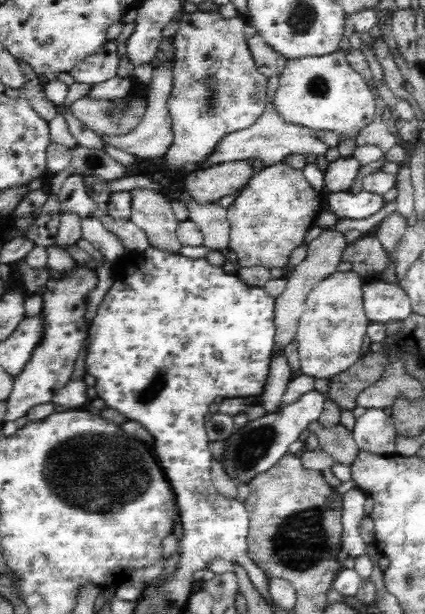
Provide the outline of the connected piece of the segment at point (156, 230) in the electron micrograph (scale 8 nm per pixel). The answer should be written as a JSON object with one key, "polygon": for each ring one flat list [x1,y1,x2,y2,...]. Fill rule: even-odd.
{"polygon":[[144,188,128,191,132,195,130,220,145,230,150,245,179,253,182,243,177,237,177,219,171,212,170,199]]}

